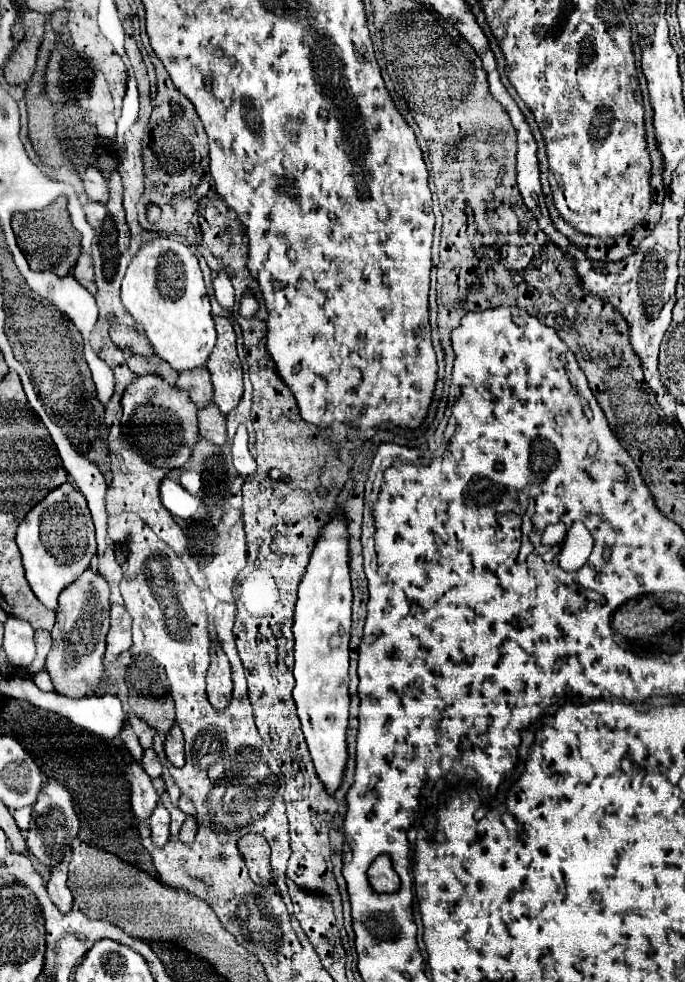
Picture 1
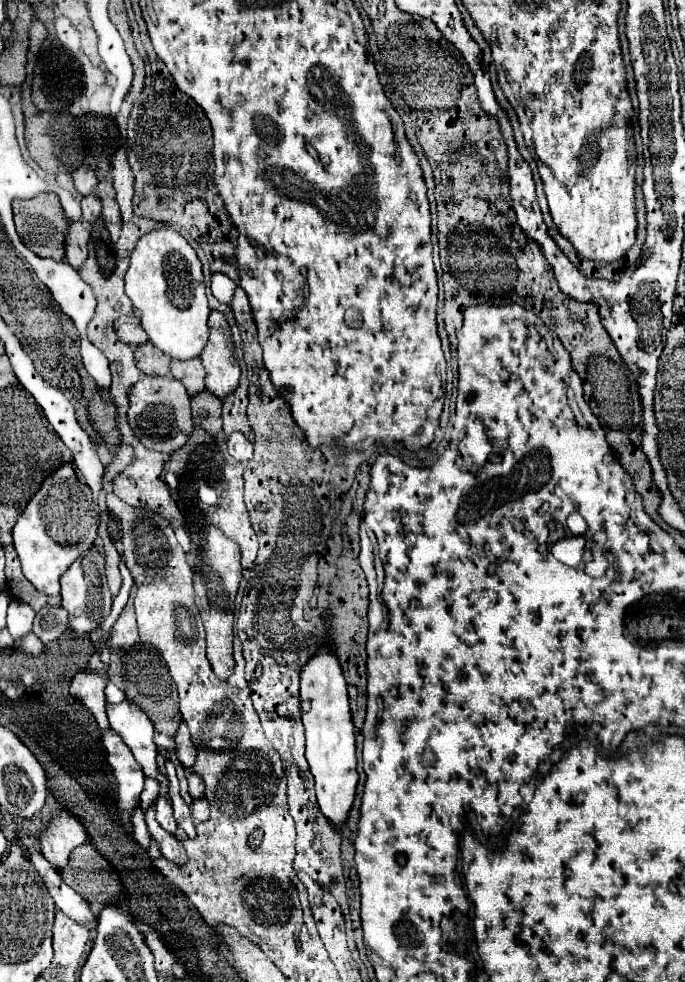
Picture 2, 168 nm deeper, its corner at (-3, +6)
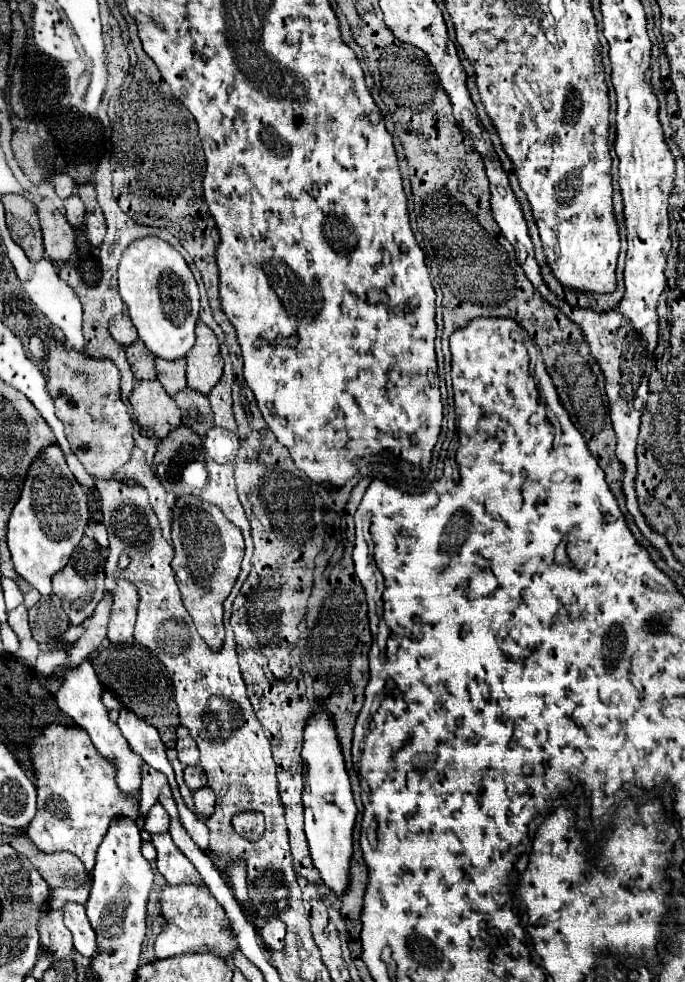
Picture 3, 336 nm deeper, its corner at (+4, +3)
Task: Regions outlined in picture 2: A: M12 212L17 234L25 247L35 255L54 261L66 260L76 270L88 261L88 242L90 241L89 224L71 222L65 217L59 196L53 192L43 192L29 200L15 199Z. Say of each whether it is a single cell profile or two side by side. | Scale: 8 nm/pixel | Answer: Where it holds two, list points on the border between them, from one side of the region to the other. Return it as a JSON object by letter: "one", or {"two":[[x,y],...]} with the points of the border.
{"A":{"two":[[69,225],[63,241],[66,259]]}}

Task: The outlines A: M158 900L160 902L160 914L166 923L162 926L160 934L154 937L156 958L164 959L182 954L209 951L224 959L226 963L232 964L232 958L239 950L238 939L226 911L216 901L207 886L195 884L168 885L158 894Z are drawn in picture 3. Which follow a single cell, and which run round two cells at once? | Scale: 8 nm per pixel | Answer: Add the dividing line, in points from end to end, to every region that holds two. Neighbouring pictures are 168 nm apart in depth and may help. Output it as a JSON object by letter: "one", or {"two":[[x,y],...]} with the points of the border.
{"A":"one"}

